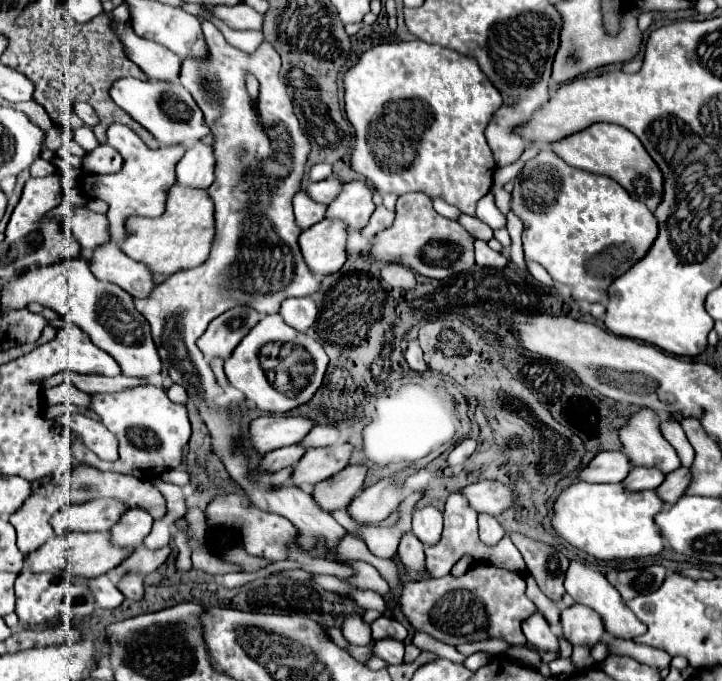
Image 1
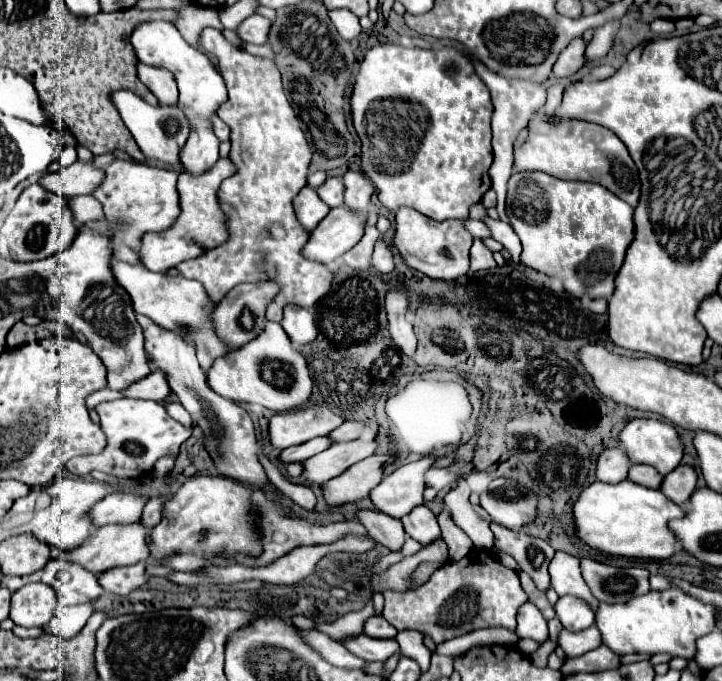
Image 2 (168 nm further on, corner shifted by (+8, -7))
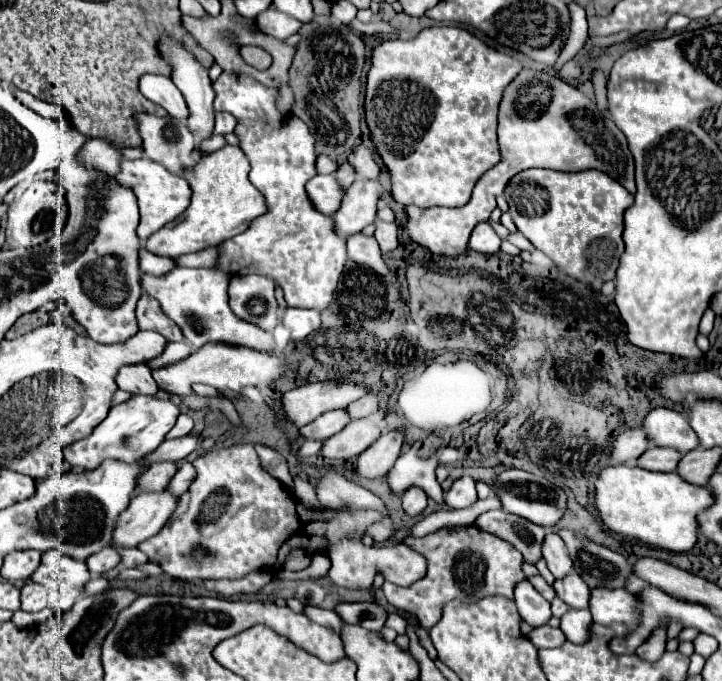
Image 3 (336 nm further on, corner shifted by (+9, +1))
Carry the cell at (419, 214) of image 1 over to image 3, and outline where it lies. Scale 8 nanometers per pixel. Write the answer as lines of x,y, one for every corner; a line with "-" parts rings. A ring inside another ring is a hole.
524,68
504,90
500,102
497,127
502,160
484,172
474,186
472,198
462,208
416,208
408,206
408,232
410,238
428,248
432,254
458,256
466,252
470,232
478,222
490,218
496,208
496,196
504,192
512,176
528,168
552,168
560,172
578,172
598,168
620,182
630,194
636,192
634,160
620,128
606,118
598,106
586,98
578,88
566,84
562,78
546,70
-
516,110
544,110
538,118
528,120
518,116

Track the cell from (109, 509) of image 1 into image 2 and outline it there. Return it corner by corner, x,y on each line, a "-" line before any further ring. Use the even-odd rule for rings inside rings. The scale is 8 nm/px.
109,494
89,510
89,520
95,526
137,522
147,498
135,494

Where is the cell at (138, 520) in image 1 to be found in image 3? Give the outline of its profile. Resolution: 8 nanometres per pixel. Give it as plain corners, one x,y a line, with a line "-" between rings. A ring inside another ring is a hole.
186,460
182,464
182,468
176,472
176,476
172,478
172,482
168,484
168,490
174,492
176,496
180,496
180,494
184,494
184,490
188,490
188,486
192,484
192,478
196,478
196,470
194,470
192,462

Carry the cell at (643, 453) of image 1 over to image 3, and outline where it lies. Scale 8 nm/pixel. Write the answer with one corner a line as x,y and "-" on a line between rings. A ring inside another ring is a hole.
656,408
646,416
644,428
654,446
670,446
682,454
698,446
696,432
692,430
682,412
670,408

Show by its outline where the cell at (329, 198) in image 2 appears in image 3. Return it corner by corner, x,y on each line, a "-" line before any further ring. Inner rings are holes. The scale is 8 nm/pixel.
350,162
340,164
340,168
336,170
336,178
340,180
340,184
342,184
344,188
350,188
352,182
356,180
356,172
352,170
352,164
350,164

